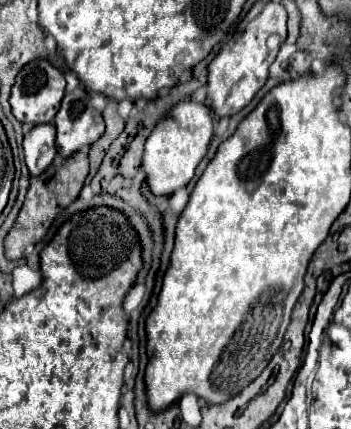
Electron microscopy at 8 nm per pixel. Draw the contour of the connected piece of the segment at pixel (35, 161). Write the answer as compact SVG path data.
M40 124L32 128L24 136L22 148L30 176L40 176L56 156L56 128L52 128L52 124Z

